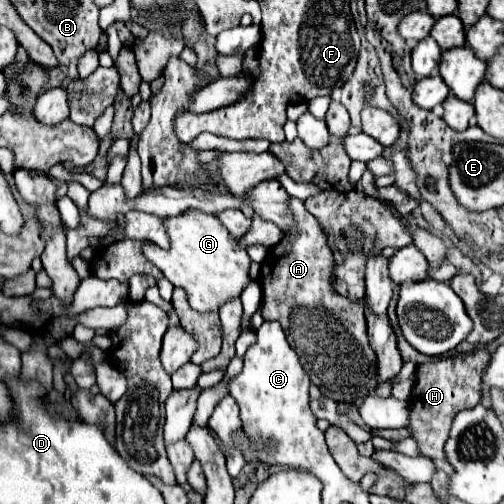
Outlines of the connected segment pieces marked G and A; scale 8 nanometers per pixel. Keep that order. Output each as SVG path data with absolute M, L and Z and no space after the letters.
M187 210L179 216L163 218L163 224L169 236L169 248L163 250L153 242L145 242L141 246L141 254L159 270L163 270L173 286L179 286L187 292L189 306L193 310L219 310L219 304L241 294L241 290L251 280L251 260L247 252L235 242L235 238L229 236L227 228L219 222L217 216L205 214L201 210Z
M289 198L287 206L295 218L295 236L285 236L279 244L269 248L261 264L261 316L263 320L281 322L289 346L297 352L303 370L311 382L319 386L323 396L337 402L365 398L365 394L377 386L377 380L375 354L367 344L363 300L355 302L335 292L335 258L327 244L325 230L319 220L303 208L301 200Z

